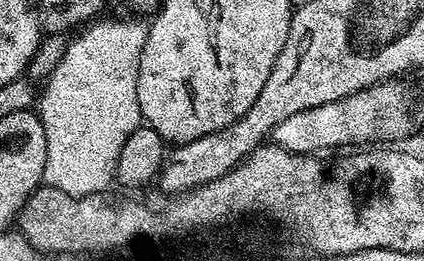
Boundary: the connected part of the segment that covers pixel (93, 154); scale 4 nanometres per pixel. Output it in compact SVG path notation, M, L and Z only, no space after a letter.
M134 17L104 18L91 22L78 33L83 35L75 34L75 39L65 44L60 63L45 80L46 88L40 91L40 118L46 138L46 164L42 178L45 186L55 187L75 197L105 192L105 187L115 182L120 149L124 149L124 141L128 141L128 137L143 122L138 100L138 66L146 40L147 24Z

